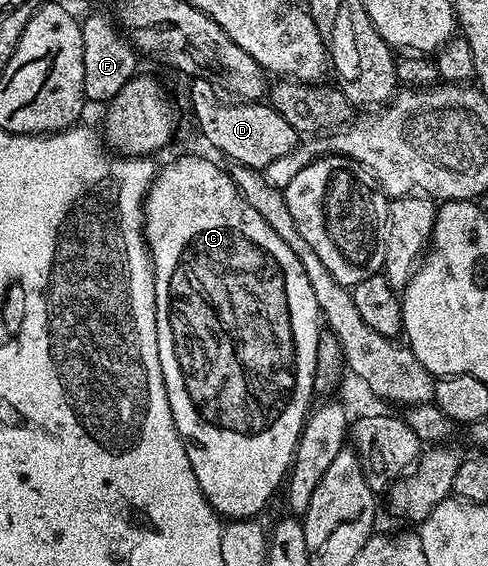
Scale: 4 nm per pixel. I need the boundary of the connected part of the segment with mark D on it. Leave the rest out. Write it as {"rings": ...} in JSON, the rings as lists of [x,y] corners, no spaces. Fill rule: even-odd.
{"rings":[[[195,78],[189,84],[190,106],[194,109],[194,118],[198,121],[203,136],[224,157],[231,158],[231,163],[262,170],[272,164],[272,160],[288,156],[288,152],[292,152],[294,147],[299,145],[300,136],[292,128],[292,124],[288,124],[288,120],[284,120],[284,116],[280,116],[280,112],[276,112],[274,107],[265,101],[227,100],[207,78]]]}

